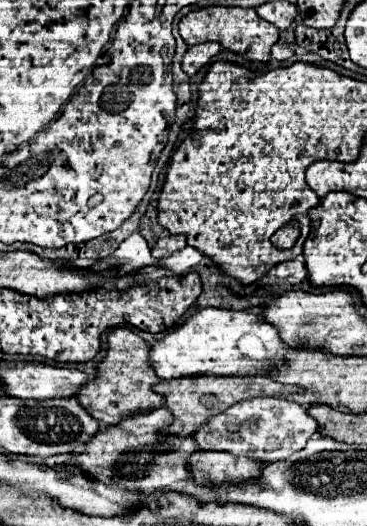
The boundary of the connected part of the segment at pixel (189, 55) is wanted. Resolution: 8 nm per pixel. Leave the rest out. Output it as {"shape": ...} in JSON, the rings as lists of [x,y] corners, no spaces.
{"shape":[[[215,41],[189,47],[189,51],[187,51],[185,57],[183,57],[183,71],[185,71],[187,75],[195,75],[195,73],[197,73],[201,67],[205,67],[219,51],[221,51],[221,45],[215,43]]]}

